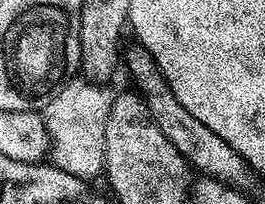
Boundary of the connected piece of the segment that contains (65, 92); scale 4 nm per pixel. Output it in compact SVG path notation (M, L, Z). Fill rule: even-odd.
M67 80L44 110L46 130L50 136L49 160L60 171L68 171L68 175L76 175L87 183L93 182L93 177L103 172L106 163L104 127L115 98L115 94L106 88L105 84L96 81Z

